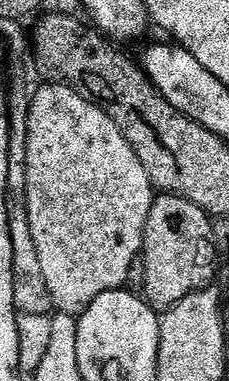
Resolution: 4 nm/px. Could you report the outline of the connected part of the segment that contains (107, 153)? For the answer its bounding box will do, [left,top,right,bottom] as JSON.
[27,83,153,315]

